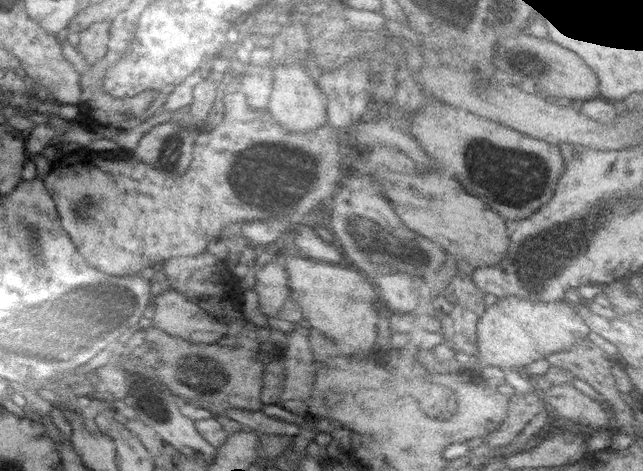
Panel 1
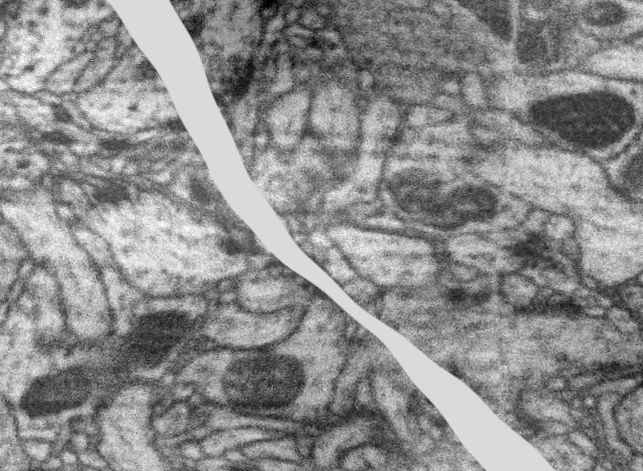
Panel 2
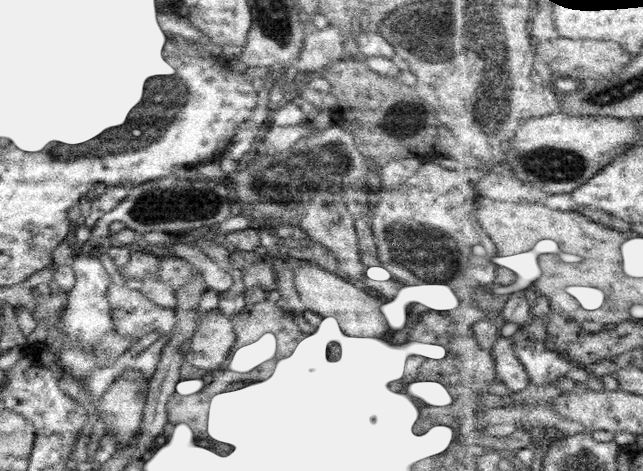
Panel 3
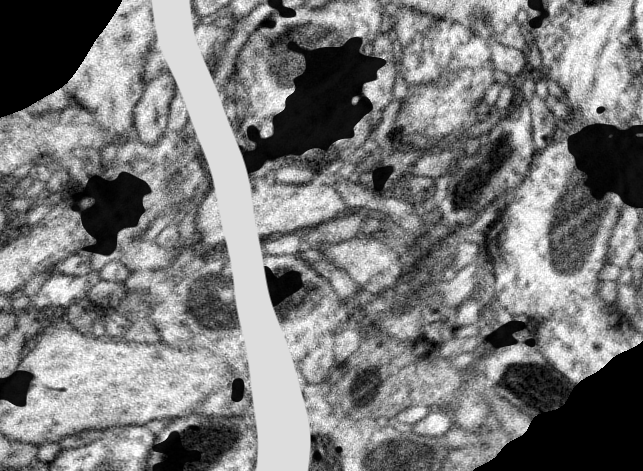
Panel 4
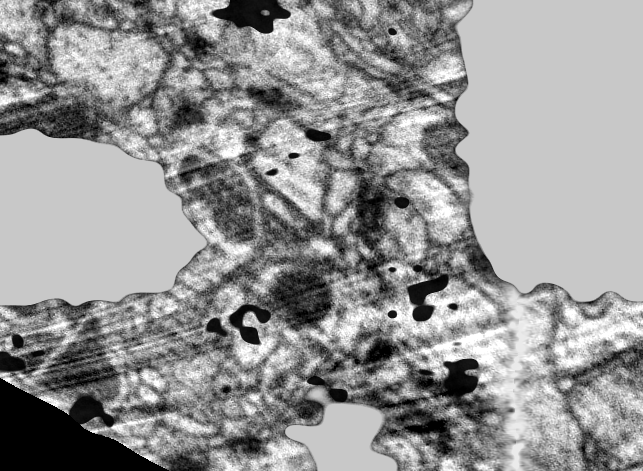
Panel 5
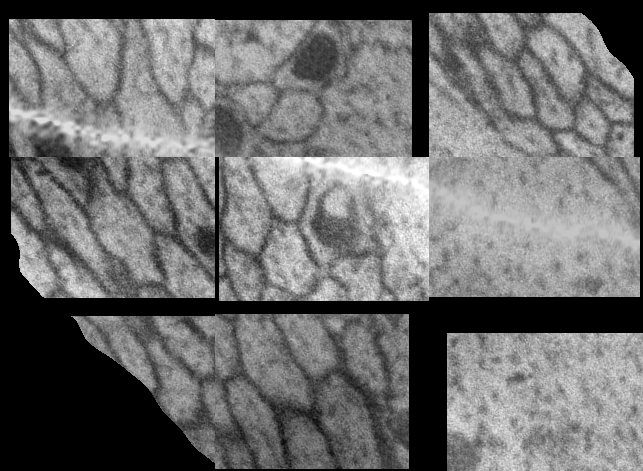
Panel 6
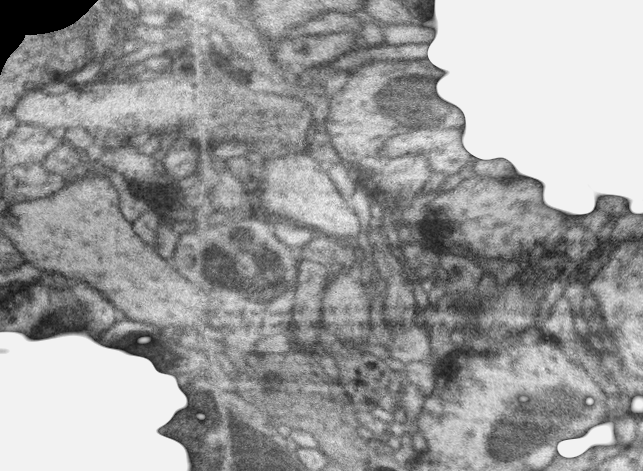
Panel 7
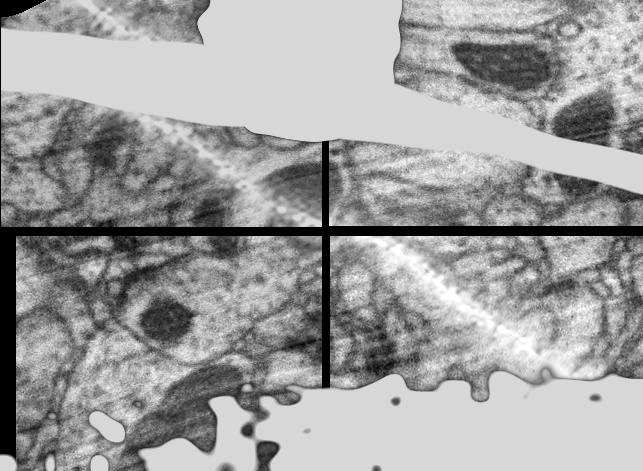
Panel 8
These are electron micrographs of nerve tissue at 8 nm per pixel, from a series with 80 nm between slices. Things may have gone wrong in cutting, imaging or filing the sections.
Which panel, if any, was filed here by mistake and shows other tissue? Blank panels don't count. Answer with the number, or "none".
6

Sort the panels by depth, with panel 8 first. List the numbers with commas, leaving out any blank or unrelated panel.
8, 1, 5, 2, 7, 4, 3

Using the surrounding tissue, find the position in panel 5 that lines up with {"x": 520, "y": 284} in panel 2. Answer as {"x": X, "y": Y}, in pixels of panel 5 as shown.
{"x": 215, "y": 84}

